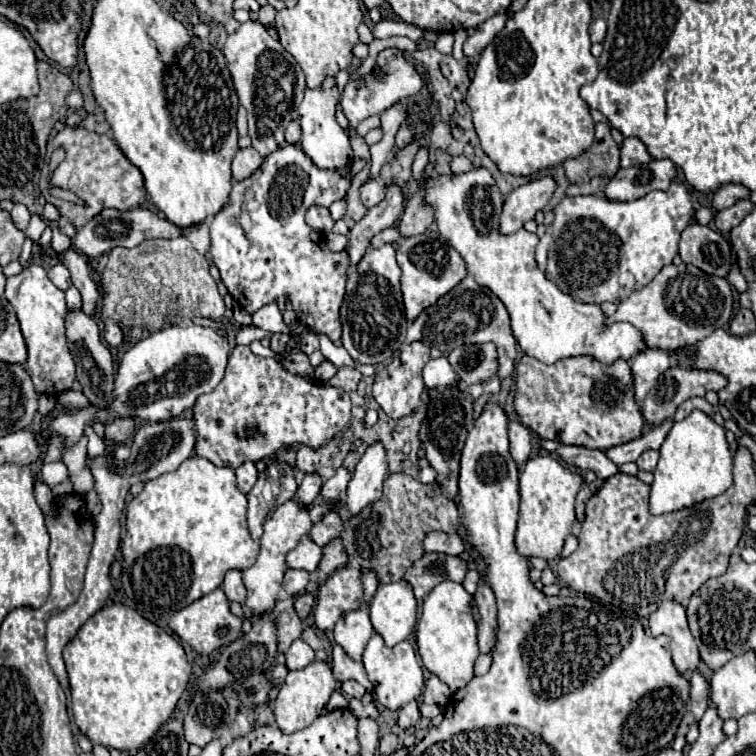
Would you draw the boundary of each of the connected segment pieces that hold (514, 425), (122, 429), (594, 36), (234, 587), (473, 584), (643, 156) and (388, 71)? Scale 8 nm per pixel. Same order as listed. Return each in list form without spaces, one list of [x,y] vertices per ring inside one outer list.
[[[509,421],[509,443],[513,459],[519,465],[525,463],[531,453],[531,431],[519,421]]]
[[[115,417],[111,423],[105,423],[105,441],[115,443],[115,445],[123,445],[129,443],[135,435],[135,419],[131,417]]]
[[[603,17],[593,19],[593,23],[591,23],[591,27],[589,27],[591,41],[593,41],[593,43],[601,43],[603,37],[605,37],[605,31],[607,31],[607,21],[605,21]]]
[[[229,571],[225,575],[225,581],[223,581],[221,589],[225,591],[229,601],[243,603],[245,601],[245,587],[243,587],[243,581],[241,581],[241,571]]]
[[[469,568],[466,577],[463,581],[463,586],[466,589],[466,591],[468,593],[470,593],[471,595],[473,595],[478,587],[478,583],[479,583],[479,574],[476,570]]]
[[[629,137],[623,141],[621,147],[621,167],[633,167],[633,165],[645,165],[651,161],[649,151],[637,137]]]
[[[385,47],[383,51],[379,51],[377,65],[373,67],[373,71],[369,75],[353,79],[345,85],[343,97],[341,97],[341,109],[347,115],[351,129],[355,129],[357,123],[363,121],[365,117],[379,115],[401,101],[409,101],[411,97],[415,97],[421,91],[421,87],[423,87],[423,79],[419,75],[415,63],[411,63],[401,49]]]

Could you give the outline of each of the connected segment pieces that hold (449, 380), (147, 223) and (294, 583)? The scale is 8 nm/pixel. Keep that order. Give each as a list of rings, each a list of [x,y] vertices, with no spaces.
[[[445,357],[431,359],[425,365],[423,381],[425,381],[427,389],[435,389],[439,393],[443,393],[445,389],[457,389],[457,385],[459,385],[459,377],[455,375],[455,371],[451,369],[451,363]]]
[[[135,207],[131,211],[103,209],[103,213],[95,215],[87,225],[77,229],[77,233],[73,235],[71,243],[81,255],[85,255],[89,259],[97,259],[97,257],[101,257],[103,253],[109,253],[115,247],[135,247],[145,239],[179,237],[179,235],[185,235],[187,231],[191,231],[191,229],[179,229],[179,227],[171,225],[167,219],[163,219],[157,213],[153,213],[151,209],[141,209],[141,207]]]
[[[287,569],[285,579],[283,579],[283,589],[287,595],[299,595],[305,591],[309,583],[309,573],[303,573],[301,569]]]

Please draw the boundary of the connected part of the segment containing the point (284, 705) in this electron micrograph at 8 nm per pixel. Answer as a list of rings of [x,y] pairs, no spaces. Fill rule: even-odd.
[[[313,661],[305,669],[289,671],[285,685],[281,687],[281,691],[275,699],[275,707],[273,707],[279,729],[283,733],[295,733],[295,731],[311,725],[321,715],[321,711],[325,709],[331,693],[335,691],[335,685],[337,685],[337,681],[335,681],[333,671],[331,671],[327,661]]]

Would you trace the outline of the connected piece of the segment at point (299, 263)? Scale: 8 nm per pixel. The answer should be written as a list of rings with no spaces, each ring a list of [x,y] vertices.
[[[287,145],[267,155],[257,173],[247,181],[233,183],[231,205],[221,209],[211,219],[211,259],[221,273],[221,281],[229,289],[235,301],[243,305],[247,313],[255,313],[263,305],[275,301],[281,311],[289,301],[297,317],[317,333],[325,333],[331,341],[341,339],[339,307],[345,295],[345,273],[347,273],[347,251],[333,253],[329,247],[321,247],[321,235],[317,235],[307,223],[305,213],[309,207],[329,207],[333,201],[345,197],[351,187],[351,165],[337,171],[319,169],[299,145]]]

